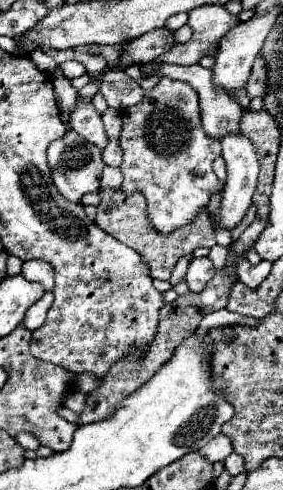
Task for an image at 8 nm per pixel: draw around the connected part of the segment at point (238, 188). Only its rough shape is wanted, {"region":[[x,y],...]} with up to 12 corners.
{"region":[[242,132],[220,140],[228,176],[220,220],[232,230],[252,204],[258,158]]}

